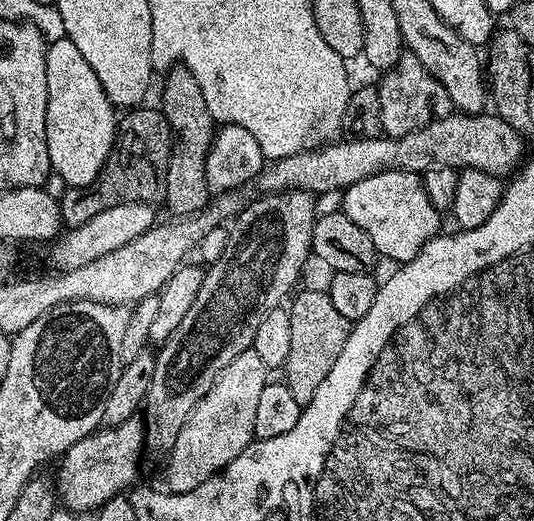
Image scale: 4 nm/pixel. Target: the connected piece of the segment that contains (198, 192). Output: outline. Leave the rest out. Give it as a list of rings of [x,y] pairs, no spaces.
[[[176,67],[165,77],[168,78],[164,81],[164,94],[160,97],[158,108],[172,129],[172,158],[166,171],[164,201],[176,212],[173,214],[191,215],[205,208],[210,201],[206,187],[206,155],[216,135],[218,122],[210,115],[206,95],[189,69]]]

